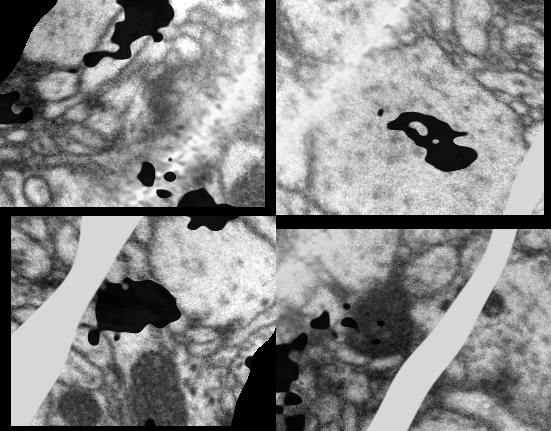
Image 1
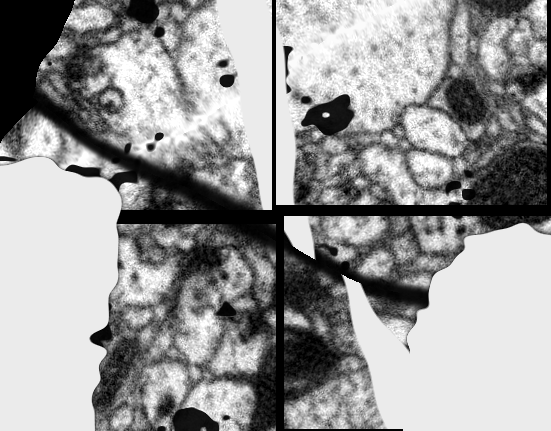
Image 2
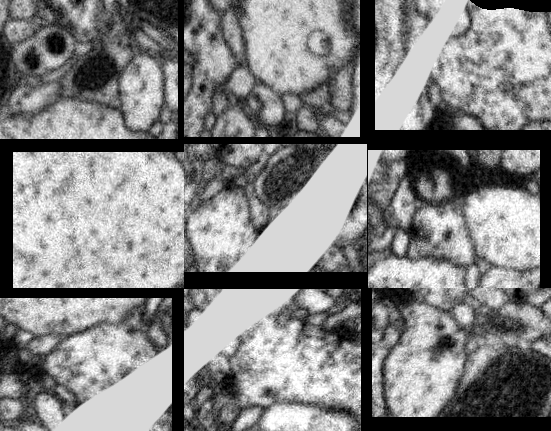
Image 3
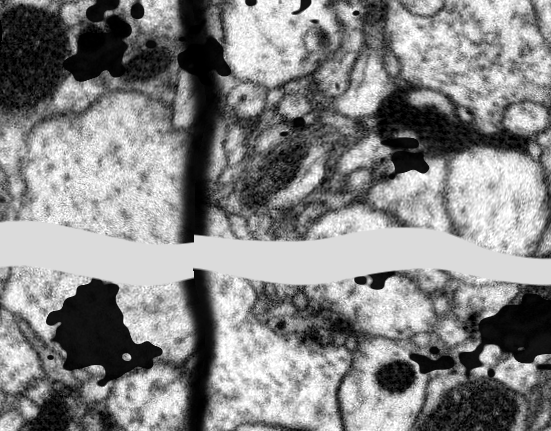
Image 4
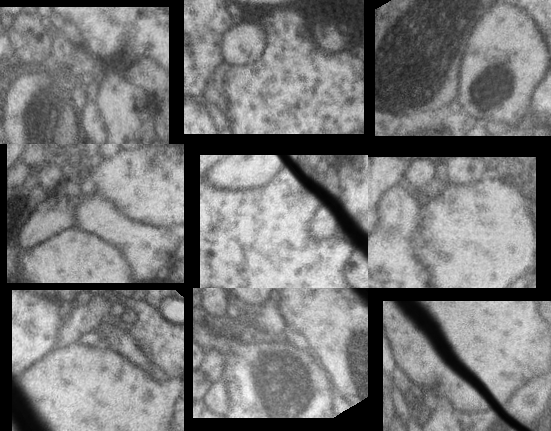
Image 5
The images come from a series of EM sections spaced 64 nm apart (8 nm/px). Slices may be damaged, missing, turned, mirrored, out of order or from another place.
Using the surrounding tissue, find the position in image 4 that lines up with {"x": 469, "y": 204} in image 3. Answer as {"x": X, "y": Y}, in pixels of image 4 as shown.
{"x": 462, "y": 163}

